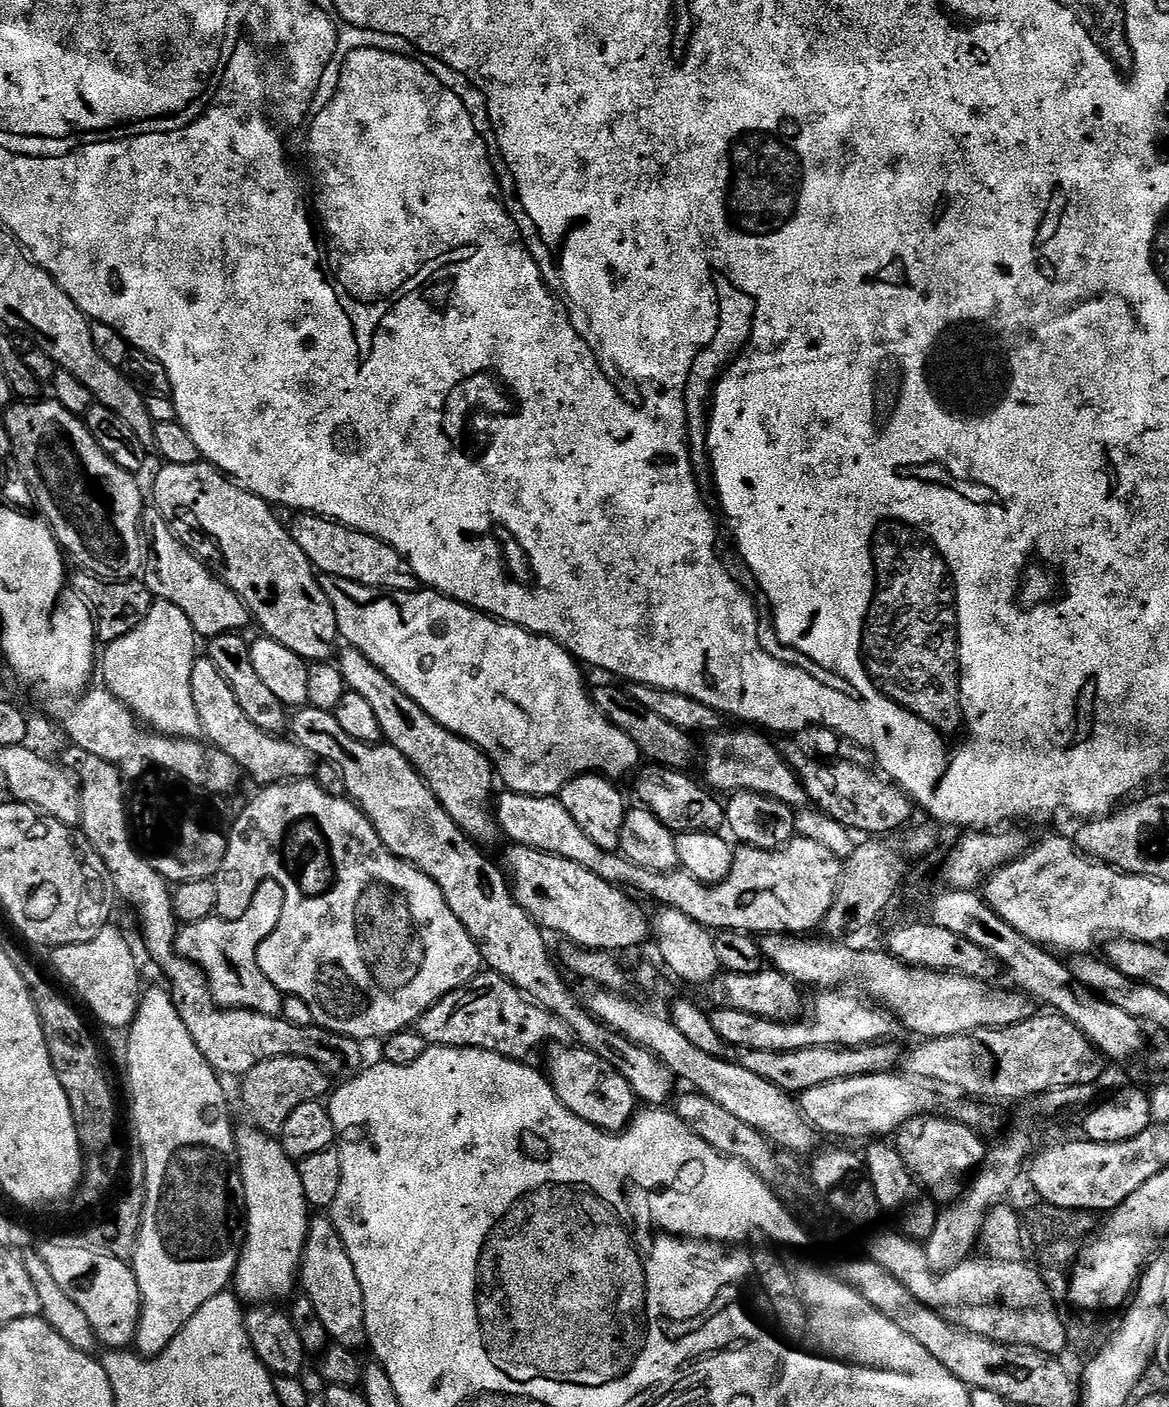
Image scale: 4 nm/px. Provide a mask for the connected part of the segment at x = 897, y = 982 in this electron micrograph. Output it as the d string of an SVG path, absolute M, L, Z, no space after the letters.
M768 934L759 941L764 951L764 959L771 967L786 974L798 986L809 984L815 990L840 990L844 984L853 984L869 1001L883 1006L897 1021L900 1020L920 1038L953 1036L963 1032L973 1032L979 1028L1004 1028L1037 1015L1038 1008L1029 997L1019 990L1003 992L991 983L974 978L959 976L953 972L931 972L925 968L911 968L900 960L895 960L886 950L871 952L868 948L847 948L844 944L831 944L828 940L808 940L804 934Z

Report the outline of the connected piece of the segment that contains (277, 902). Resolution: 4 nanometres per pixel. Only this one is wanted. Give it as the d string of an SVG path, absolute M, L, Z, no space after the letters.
M263 880L237 920L221 920L214 914L202 922L185 924L177 931L177 952L201 968L208 980L208 991L221 1008L245 1008L267 1016L283 1013L285 995L262 974L256 953L262 941L278 926L283 901L282 886L273 880Z

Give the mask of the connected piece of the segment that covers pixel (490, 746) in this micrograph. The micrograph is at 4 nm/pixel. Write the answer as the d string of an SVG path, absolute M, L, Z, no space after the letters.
M337 576L319 577L320 588L324 592L324 597L330 602L333 614L336 617L336 630L341 637L344 636L351 647L357 648L394 686L401 688L414 703L422 706L430 718L434 718L443 728L450 730L463 740L469 740L476 745L489 760L492 761L495 771L504 779L503 787L513 792L521 792L527 796L556 796L564 789L564 785L569 784L576 776L587 776L589 774L599 774L609 778L624 776L635 773L642 760L640 747L618 726L614 726L596 708L596 703L592 701L589 685L584 685L584 676L581 665L575 656L569 654L558 642L554 642L545 636L535 636L533 632L527 632L525 628L519 628L517 624L505 624L504 621L496 619L495 616L487 616L485 612L477 612L474 608L467 608L465 604L459 604L457 600L452 600L449 596L442 595L441 592L431 590L417 590L414 592L386 592L379 588L367 588L357 584L355 580L338 578Z

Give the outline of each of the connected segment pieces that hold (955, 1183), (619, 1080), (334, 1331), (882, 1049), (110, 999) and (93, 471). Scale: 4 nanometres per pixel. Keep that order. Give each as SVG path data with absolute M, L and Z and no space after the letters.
M932 1116L909 1120L899 1129L894 1143L900 1149L902 1158L907 1162L912 1175L937 1201L951 1202L961 1195L962 1184L956 1176L967 1177L975 1173L984 1163L986 1144L980 1141L975 1129L961 1124L955 1118L947 1120L944 1116Z
M552 1046L547 1049L548 1068L546 1076L554 1094L582 1122L590 1122L604 1132L623 1132L638 1111L638 1101L630 1084L610 1066L602 1062L598 1054L579 1046Z
M316 1214L308 1221L308 1233L304 1243L304 1254L300 1258L298 1280L302 1285L303 1295L308 1296L310 1302L314 1302L314 1311L318 1313L322 1326L326 1326L329 1341L341 1348L363 1349L368 1335L362 1286L358 1286L354 1262L350 1262L350 1254L346 1254L344 1243L327 1215Z
M885 1038L874 1044L863 1044L860 1048L810 1046L785 1052L742 1048L738 1052L738 1063L750 1070L750 1074L758 1074L758 1078L766 1078L766 1082L778 1086L778 1090L799 1094L810 1090L810 1086L823 1086L825 1082L838 1082L842 1078L858 1078L895 1069L901 1063L902 1051L894 1041L895 1039Z
M101 927L90 942L51 949L52 968L76 991L76 996L108 1028L127 1029L136 1015L137 996L141 993L140 972L128 940L116 928Z
M51 398L41 399L39 402L16 402L7 409L8 412L2 420L2 427L8 432L8 440L12 444L11 455L14 457L15 467L20 467L20 472L24 475L24 480L28 483L28 488L32 491L32 496L36 499L39 515L48 523L54 538L60 543L61 549L69 561L72 560L77 565L77 569L89 572L91 576L98 576L102 580L130 580L133 579L141 571L142 568L142 537L140 534L140 517L143 516L146 507L144 496L140 493L140 484L133 473L122 470L122 466L118 466L105 454L102 446L98 446L98 442L94 442L94 438L90 434L90 430L84 425L83 419L74 414L70 414L70 410L66 410L62 405L57 404Z

